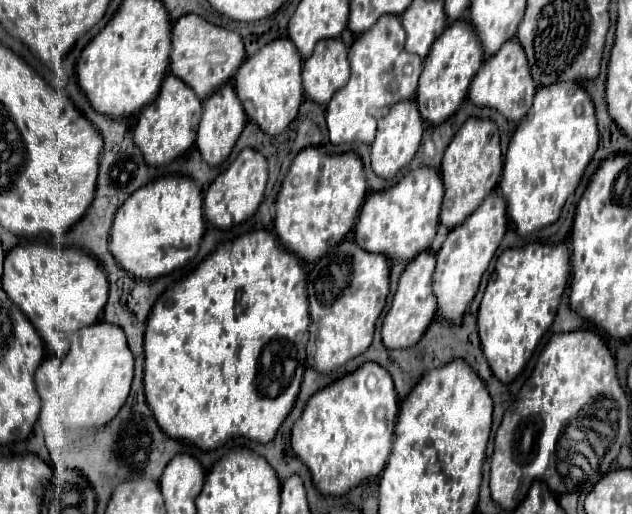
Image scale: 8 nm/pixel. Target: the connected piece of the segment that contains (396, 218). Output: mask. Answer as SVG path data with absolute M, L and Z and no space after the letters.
M428 166L406 172L400 182L386 190L372 192L362 206L354 228L358 246L362 246L366 252L384 254L390 260L410 262L416 254L428 250L434 240L442 196L444 182L440 174Z

